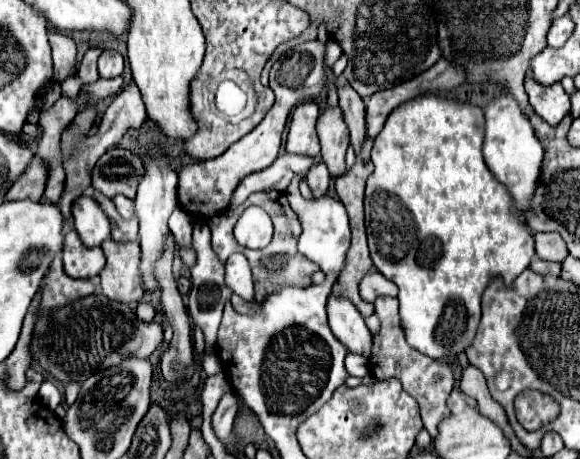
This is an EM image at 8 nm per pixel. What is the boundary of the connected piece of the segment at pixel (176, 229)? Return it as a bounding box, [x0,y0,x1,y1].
[169,204,191,246]

